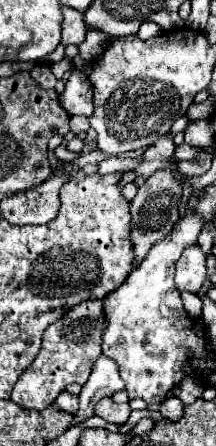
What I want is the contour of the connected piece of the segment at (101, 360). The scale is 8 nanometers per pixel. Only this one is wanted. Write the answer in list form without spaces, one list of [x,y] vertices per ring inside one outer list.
[[[100,355],[92,367],[90,379],[84,383],[82,393],[78,395],[80,397],[80,409],[76,411],[72,425],[94,415],[96,401],[100,401],[106,395],[114,395],[116,391],[122,391],[122,389],[124,389],[124,381],[120,379],[116,361],[108,359],[106,355]]]

